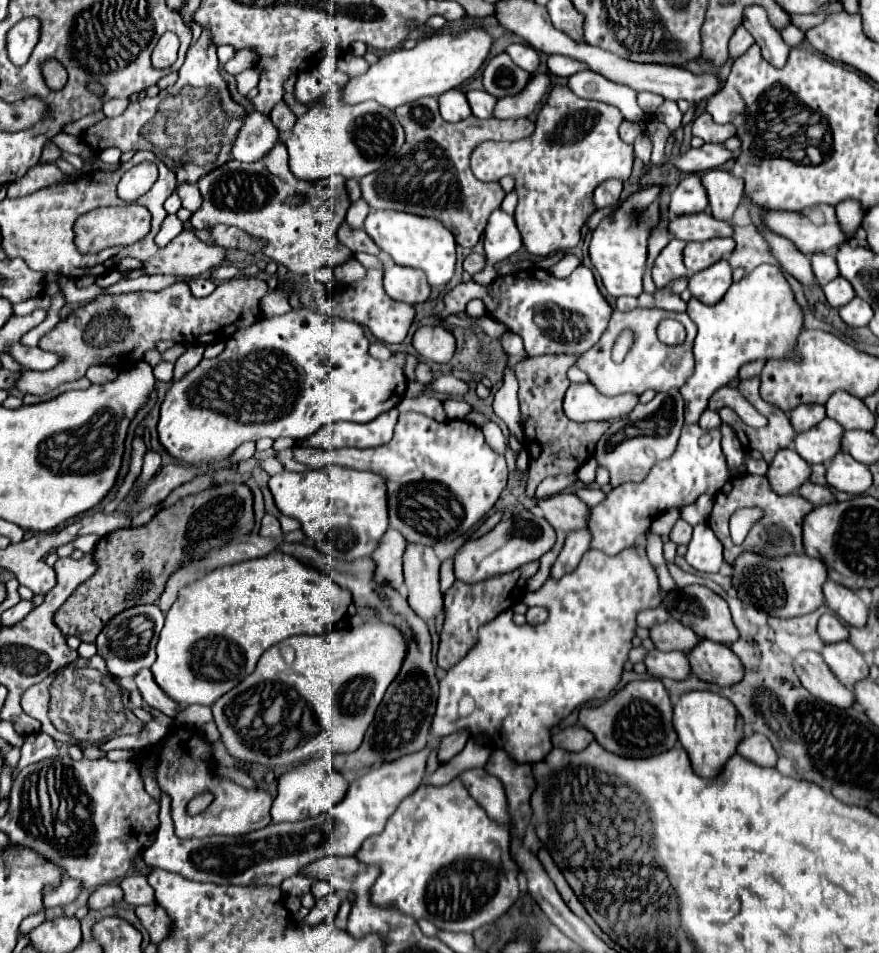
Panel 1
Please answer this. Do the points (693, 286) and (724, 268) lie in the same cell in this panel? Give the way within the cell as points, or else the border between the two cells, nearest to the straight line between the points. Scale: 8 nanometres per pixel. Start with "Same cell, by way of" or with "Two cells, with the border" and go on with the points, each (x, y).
Same cell, by way of (710, 279)

